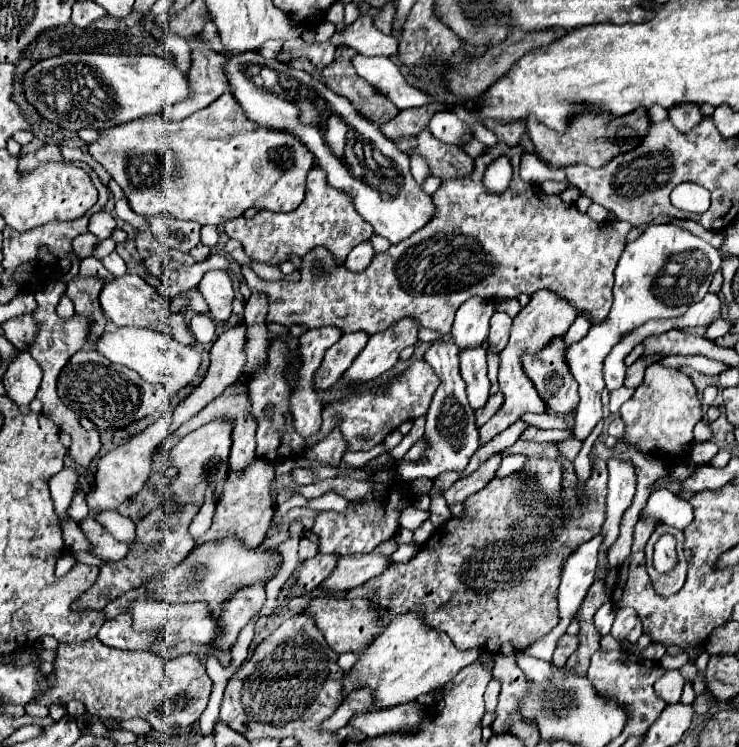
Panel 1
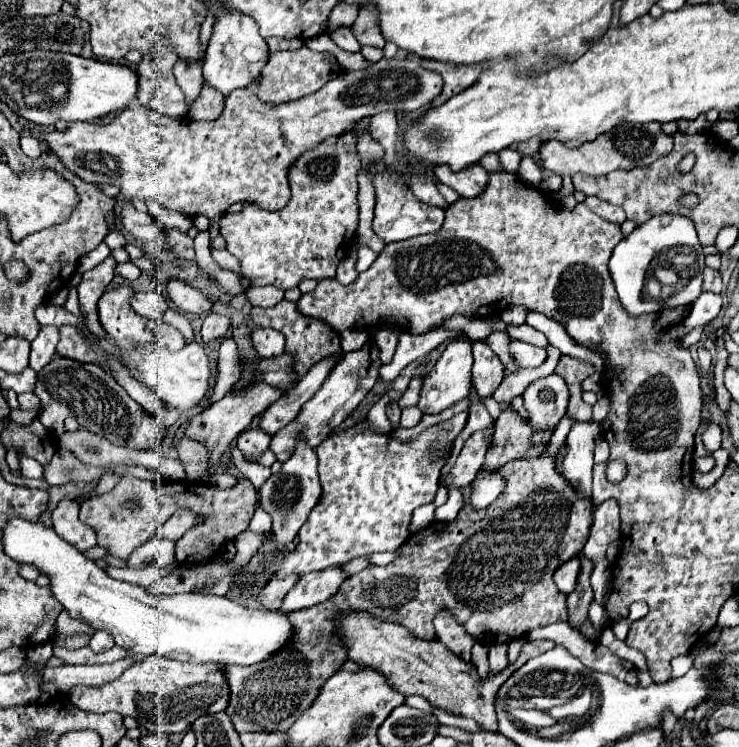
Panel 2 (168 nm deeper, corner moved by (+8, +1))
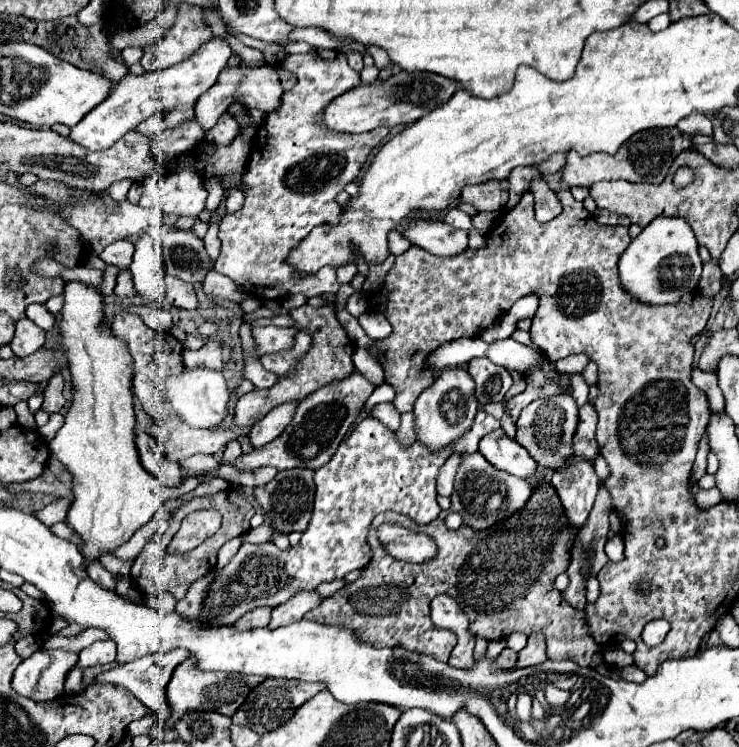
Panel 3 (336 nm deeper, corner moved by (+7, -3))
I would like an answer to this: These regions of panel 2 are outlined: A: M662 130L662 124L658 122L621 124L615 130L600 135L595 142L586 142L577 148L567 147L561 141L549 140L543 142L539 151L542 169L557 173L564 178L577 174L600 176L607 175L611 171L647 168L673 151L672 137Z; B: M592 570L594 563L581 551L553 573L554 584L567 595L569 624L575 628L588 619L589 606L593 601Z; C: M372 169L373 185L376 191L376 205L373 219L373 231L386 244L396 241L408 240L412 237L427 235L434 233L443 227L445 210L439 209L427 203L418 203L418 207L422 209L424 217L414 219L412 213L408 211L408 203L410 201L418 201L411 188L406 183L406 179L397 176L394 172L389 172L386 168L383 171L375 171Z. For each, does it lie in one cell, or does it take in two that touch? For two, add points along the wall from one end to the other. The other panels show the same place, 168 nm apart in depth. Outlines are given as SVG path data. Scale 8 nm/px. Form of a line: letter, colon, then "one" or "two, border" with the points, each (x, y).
A: one
B: two, border (577, 557), (579, 570), (575, 584), (568, 595)
C: one

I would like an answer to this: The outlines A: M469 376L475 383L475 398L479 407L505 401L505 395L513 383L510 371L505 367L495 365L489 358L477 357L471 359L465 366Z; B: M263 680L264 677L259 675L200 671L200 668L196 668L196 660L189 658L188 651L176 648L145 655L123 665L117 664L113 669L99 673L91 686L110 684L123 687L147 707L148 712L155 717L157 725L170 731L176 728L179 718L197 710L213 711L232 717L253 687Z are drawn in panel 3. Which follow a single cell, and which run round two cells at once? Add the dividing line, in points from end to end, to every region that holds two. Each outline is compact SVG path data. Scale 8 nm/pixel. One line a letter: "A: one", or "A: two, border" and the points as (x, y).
A: one
B: two, border (188, 658), (183, 660), (172, 671), (165, 688), (171, 714), (162, 725)

